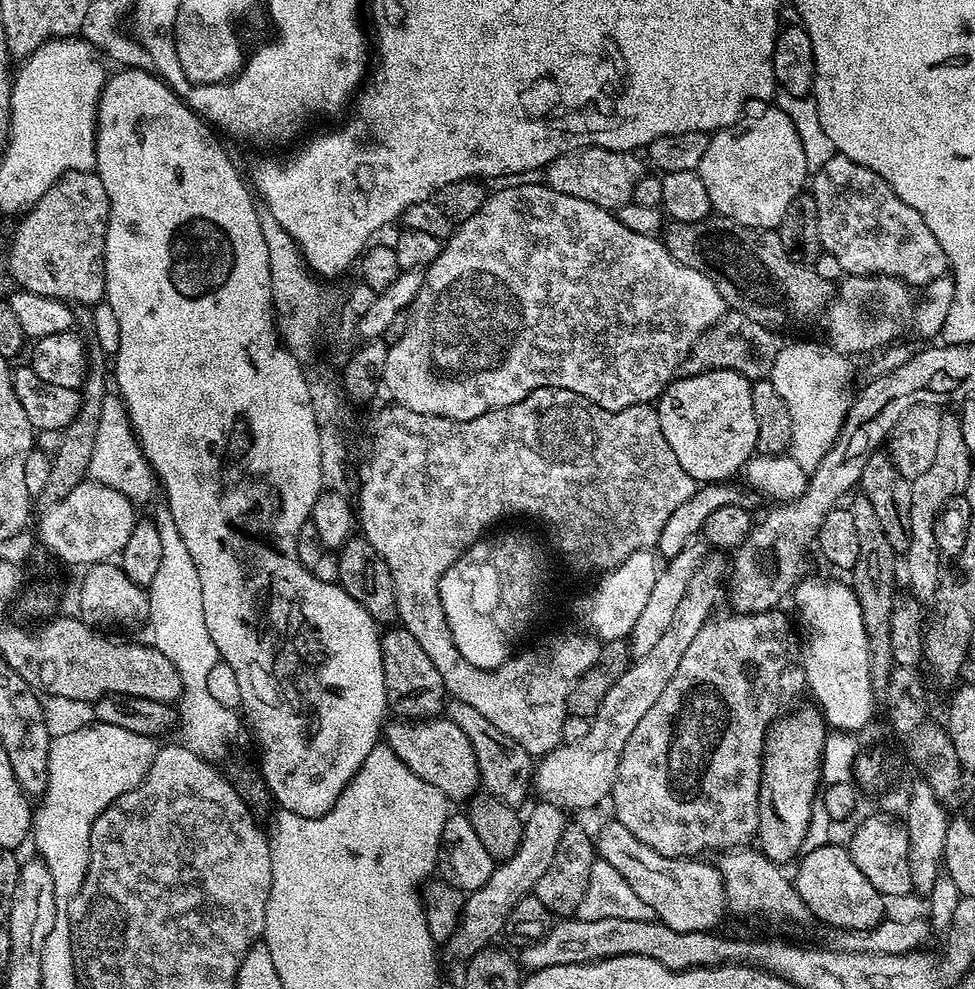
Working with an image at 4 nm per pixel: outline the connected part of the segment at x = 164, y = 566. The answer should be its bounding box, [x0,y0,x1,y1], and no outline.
[147,519,220,729]

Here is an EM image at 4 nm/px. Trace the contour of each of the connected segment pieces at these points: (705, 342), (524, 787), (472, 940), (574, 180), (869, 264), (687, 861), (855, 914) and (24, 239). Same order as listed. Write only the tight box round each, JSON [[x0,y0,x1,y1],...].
[[680,311,780,382],[446,698,534,806],[442,802,570,962],[546,148,646,210],[810,154,949,286],[594,819,728,932],[794,842,885,932],[8,171,108,306]]

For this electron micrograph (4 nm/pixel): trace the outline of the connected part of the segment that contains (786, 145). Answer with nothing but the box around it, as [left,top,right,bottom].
[698,107,810,230]

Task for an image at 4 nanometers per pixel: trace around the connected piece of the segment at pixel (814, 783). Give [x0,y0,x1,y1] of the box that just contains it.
[756,706,826,866]

